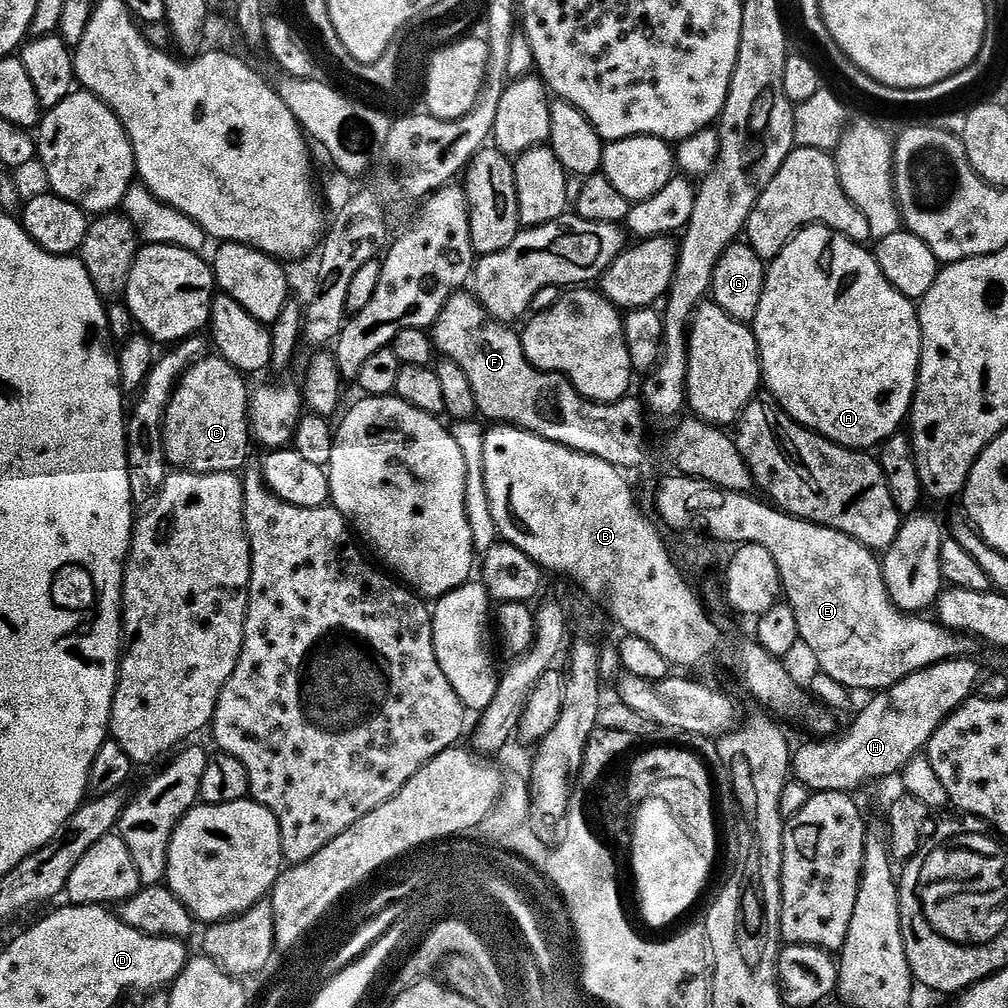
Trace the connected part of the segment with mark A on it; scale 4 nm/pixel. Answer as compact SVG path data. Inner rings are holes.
M812 224L809 228L803 228L795 238L788 243L782 250L782 254L778 254L767 265L766 275L764 278L764 293L760 299L758 306L758 314L754 321L754 331L756 334L756 345L760 351L760 370L762 373L763 383L766 388L769 388L771 399L779 404L784 412L791 420L796 420L809 432L816 432L819 436L823 436L825 440L833 440L836 444L840 444L843 448L850 448L853 450L872 450L872 447L883 445L884 441L889 440L891 436L897 435L901 431L900 428L905 427L906 421L909 419L912 411L912 399L916 396L916 380L920 377L920 351L922 350L922 334L920 333L920 314L917 305L913 301L906 299L902 293L899 292L892 283L886 278L886 274L882 274L882 270L878 266L875 255L865 245L856 244L853 240L847 240L841 232L835 232L833 228L827 228L825 224Z

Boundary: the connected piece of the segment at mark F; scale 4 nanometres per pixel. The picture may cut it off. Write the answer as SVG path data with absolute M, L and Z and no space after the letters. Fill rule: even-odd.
M457 294L448 300L448 305L444 307L442 314L436 319L434 325L434 348L443 359L452 360L458 366L462 366L462 370L466 374L466 378L470 378L470 386L474 390L474 398L476 399L476 406L479 415L485 416L486 419L492 420L488 422L499 422L504 426L511 426L513 428L521 428L527 432L538 434L542 438L546 438L550 442L558 442L562 446L566 446L575 452L582 454L590 454L594 458L602 458L602 462L610 462L615 468L621 470L629 470L628 468L636 468L644 460L644 416L646 417L646 408L639 399L632 400L633 398L625 398L623 400L616 400L613 404L599 404L596 400L587 400L573 384L569 382L565 376L557 372L544 372L541 368L535 368L533 364L526 358L524 353L524 341L519 331L511 332L507 323L493 320L488 315L486 309L480 305L480 301L476 299L475 295Z

